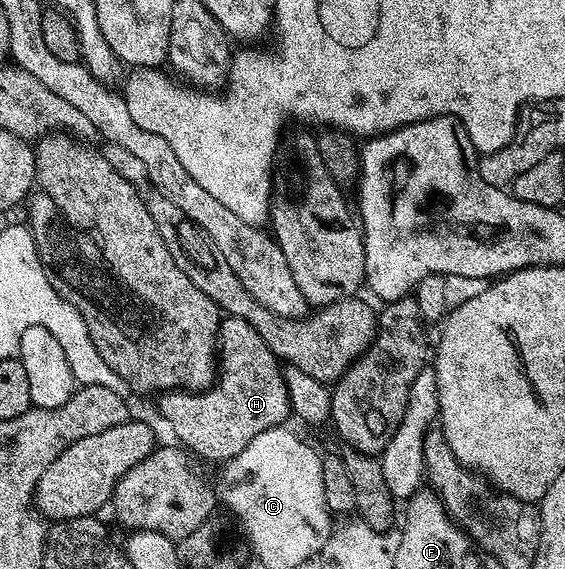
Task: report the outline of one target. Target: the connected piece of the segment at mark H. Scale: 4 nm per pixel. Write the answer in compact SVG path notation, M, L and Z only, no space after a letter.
M229 317L220 327L220 373L216 381L193 392L183 388L171 390L159 397L162 399L158 402L158 410L162 413L163 420L174 429L175 436L179 438L175 439L191 454L199 459L207 458L210 462L229 463L238 453L248 449L252 440L260 433L273 426L283 425L287 421L286 417L291 417L289 390L284 379L278 382L278 379L283 377L283 367L274 370L278 362L270 362L270 357L274 354L272 351L266 354L268 350L268 346L251 324L244 319Z

